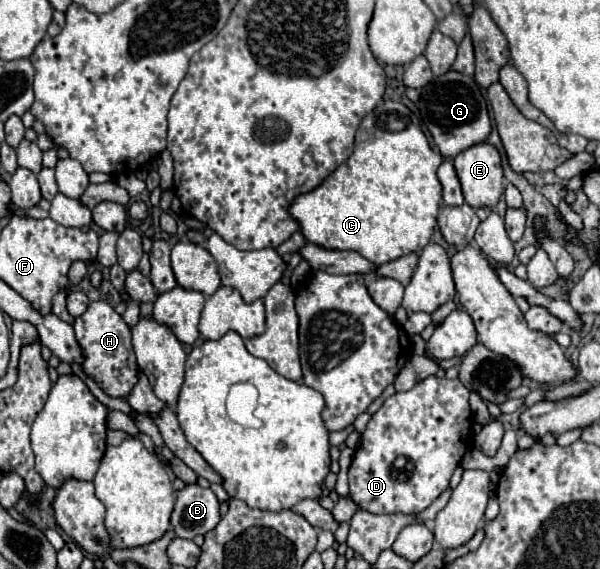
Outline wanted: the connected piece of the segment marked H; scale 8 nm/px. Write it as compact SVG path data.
M91 302L87 312L75 318L73 328L83 352L83 372L95 380L107 396L129 398L131 390L139 382L141 368L131 346L131 328L125 324L125 320L107 302Z

